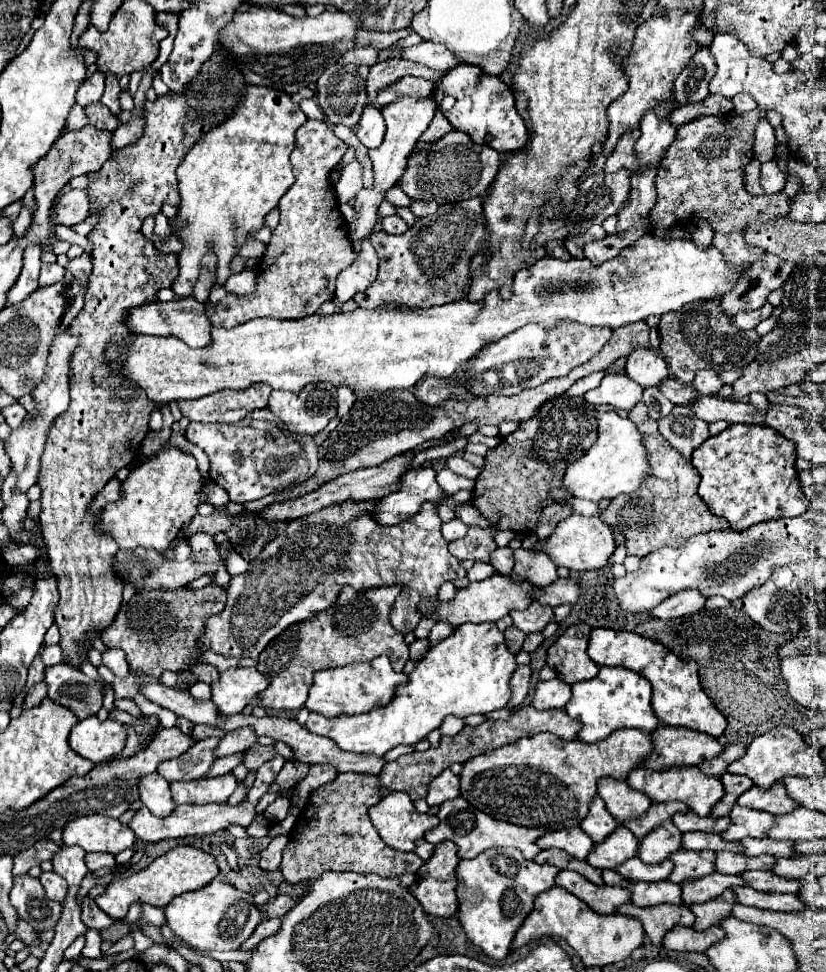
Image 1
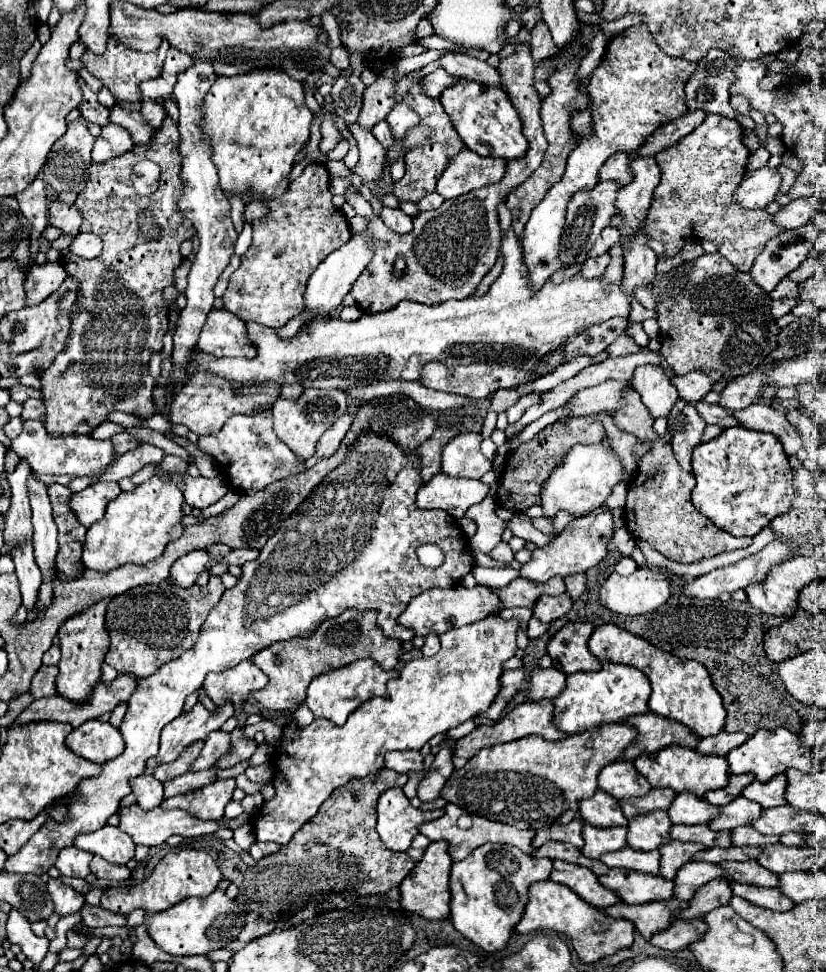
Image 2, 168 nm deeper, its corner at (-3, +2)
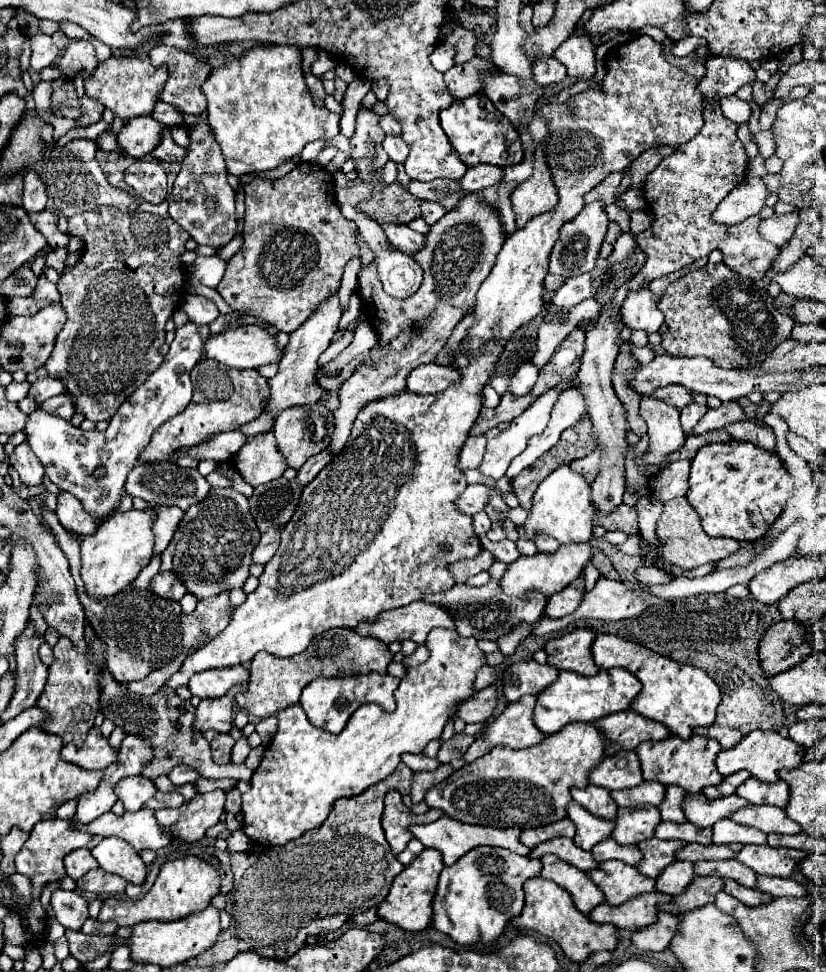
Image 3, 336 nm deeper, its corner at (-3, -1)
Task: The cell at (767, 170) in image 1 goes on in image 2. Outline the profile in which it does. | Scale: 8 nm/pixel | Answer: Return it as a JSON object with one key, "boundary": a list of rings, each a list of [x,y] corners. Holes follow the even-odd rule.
{"boundary":[[[762,167],[758,171],[750,171],[738,185],[734,199],[744,209],[764,209],[770,201],[774,201],[780,189],[780,179],[782,177],[776,169]]]}

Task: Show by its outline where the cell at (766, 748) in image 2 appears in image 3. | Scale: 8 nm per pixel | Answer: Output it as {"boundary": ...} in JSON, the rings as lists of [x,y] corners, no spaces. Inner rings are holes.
{"boundary":[[[754,730],[748,736],[742,738],[740,744],[736,744],[730,750],[722,750],[716,758],[716,766],[718,772],[722,776],[730,776],[738,770],[748,770],[754,778],[762,780],[762,782],[776,782],[778,780],[778,772],[780,770],[794,770],[804,762],[804,750],[802,746],[798,746],[796,742],[792,742],[790,738],[780,736],[778,732],[764,732],[764,730]]]}

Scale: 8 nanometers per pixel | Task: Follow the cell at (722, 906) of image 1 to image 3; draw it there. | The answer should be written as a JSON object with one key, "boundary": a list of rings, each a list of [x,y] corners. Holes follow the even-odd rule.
{"boundary":[[[696,876],[694,882],[688,886],[688,890],[684,890],[678,898],[674,898],[674,902],[664,904],[660,910],[680,916],[690,910],[702,908],[706,904],[714,904],[716,894],[722,890],[722,886],[724,886],[724,880],[720,876],[706,876],[706,878]]]}

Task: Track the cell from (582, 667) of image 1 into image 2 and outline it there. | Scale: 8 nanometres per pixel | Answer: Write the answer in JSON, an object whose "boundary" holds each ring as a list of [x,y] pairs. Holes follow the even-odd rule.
{"boundary":[[[568,623],[548,641],[548,655],[566,675],[602,669],[602,663],[588,649],[592,631],[592,623]]]}

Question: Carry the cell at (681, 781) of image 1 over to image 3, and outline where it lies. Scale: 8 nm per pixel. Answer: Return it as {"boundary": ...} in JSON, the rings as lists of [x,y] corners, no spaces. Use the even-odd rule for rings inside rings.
{"boundary":[[[694,734],[688,740],[682,740],[678,736],[670,736],[668,740],[662,740],[662,742],[642,742],[636,748],[636,754],[640,758],[644,780],[660,782],[664,786],[670,786],[670,784],[682,786],[686,792],[698,794],[698,792],[702,792],[702,788],[716,786],[724,780],[724,776],[718,774],[716,764],[714,764],[720,750],[722,748],[716,740],[702,738],[702,736]]]}

